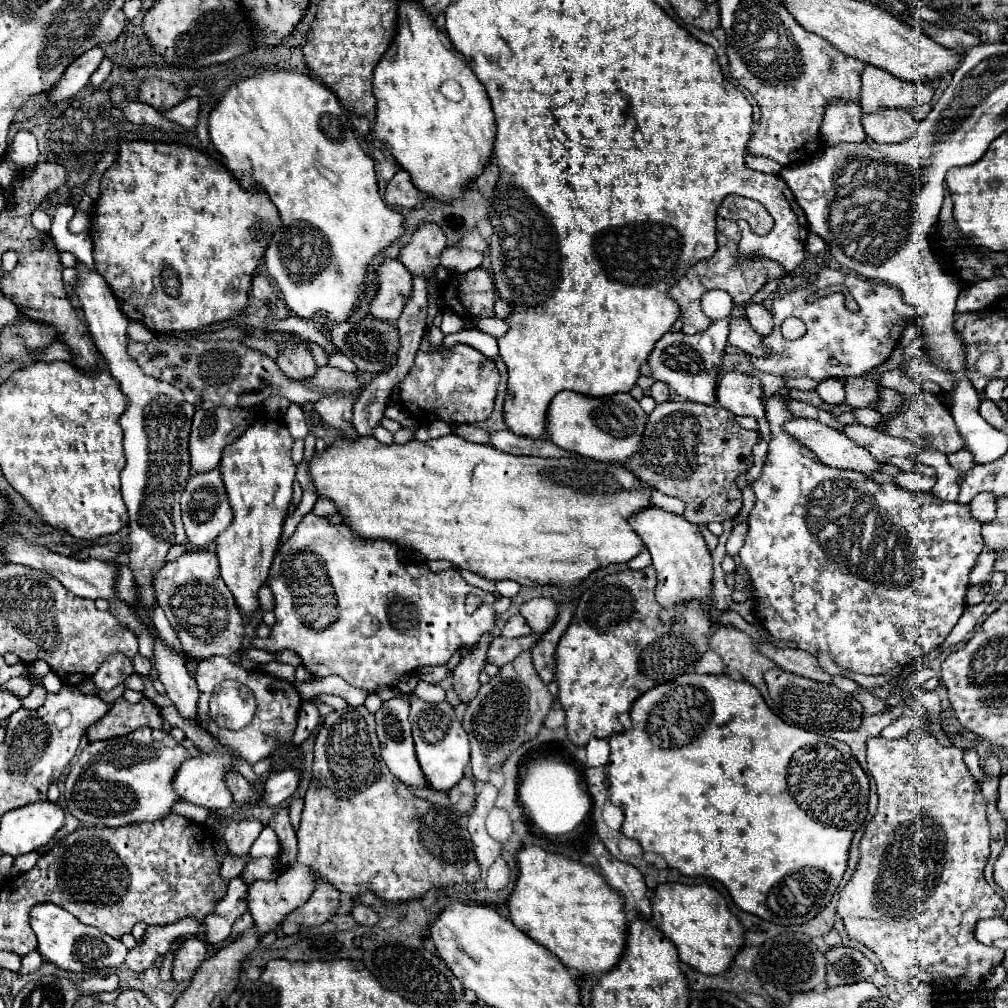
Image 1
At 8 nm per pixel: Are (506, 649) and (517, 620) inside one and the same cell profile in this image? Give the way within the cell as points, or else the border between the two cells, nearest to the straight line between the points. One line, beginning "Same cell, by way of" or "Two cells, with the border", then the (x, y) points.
Two cells, with the border (501, 636), (513, 639), (530, 636), (533, 633)

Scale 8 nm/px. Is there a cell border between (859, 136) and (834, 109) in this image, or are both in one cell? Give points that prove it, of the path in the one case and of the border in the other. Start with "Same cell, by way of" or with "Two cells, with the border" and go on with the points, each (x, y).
Same cell, by way of (839, 136)

